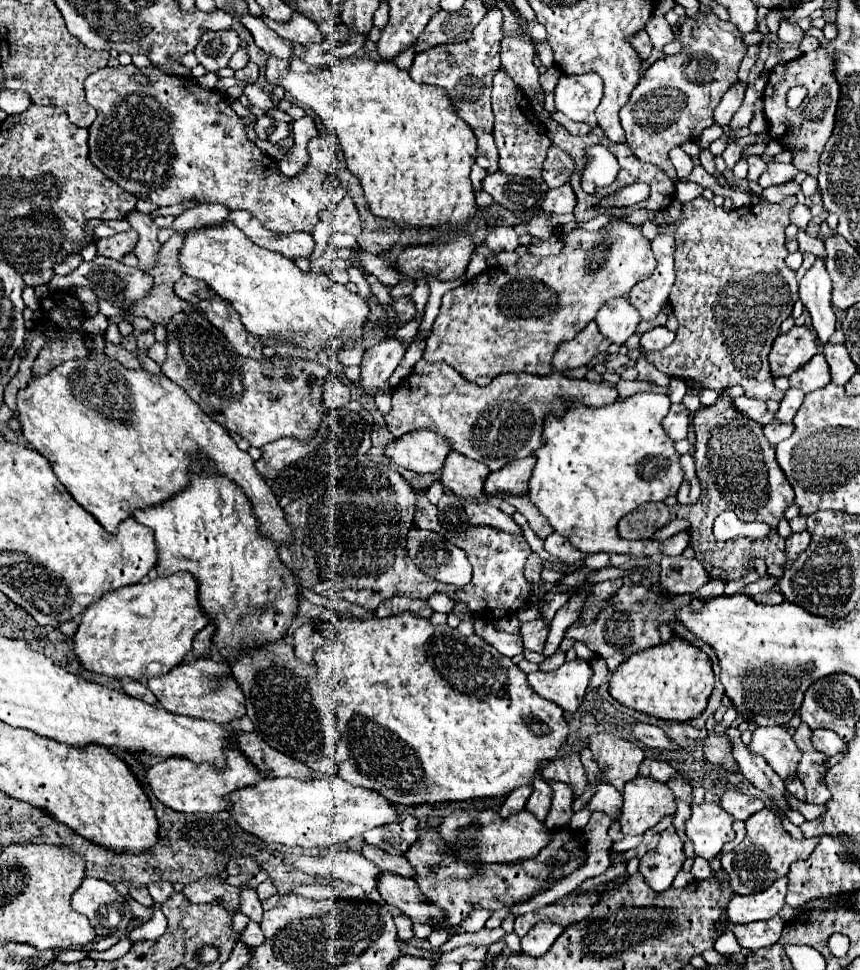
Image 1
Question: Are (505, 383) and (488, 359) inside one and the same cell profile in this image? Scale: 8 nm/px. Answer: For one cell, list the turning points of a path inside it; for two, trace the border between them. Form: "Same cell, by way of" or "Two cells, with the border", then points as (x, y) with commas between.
Two cells, with the border (450, 366), (456, 372), (463, 375), (466, 380), (481, 387), (490, 384), (500, 374), (508, 372), (528, 372), (528, 374), (544, 376)

